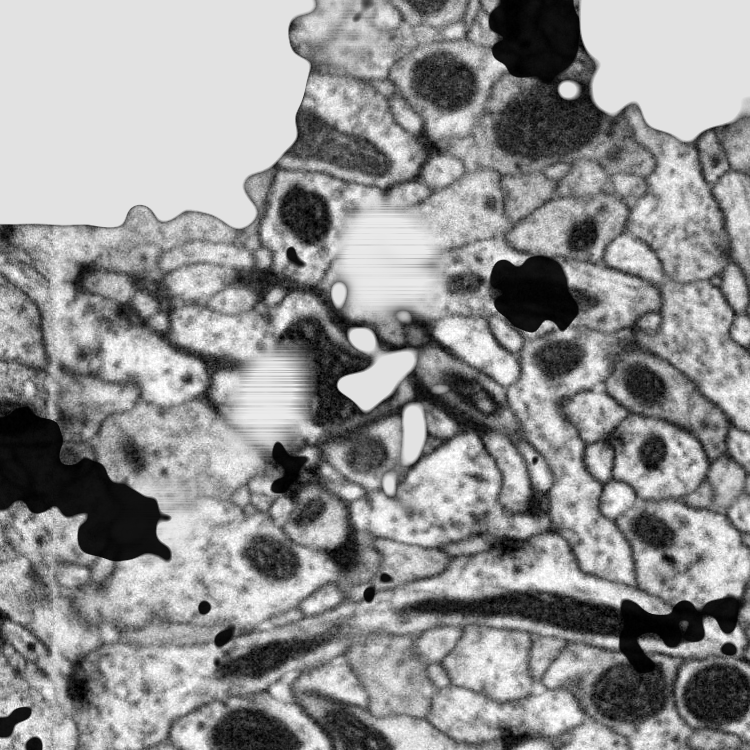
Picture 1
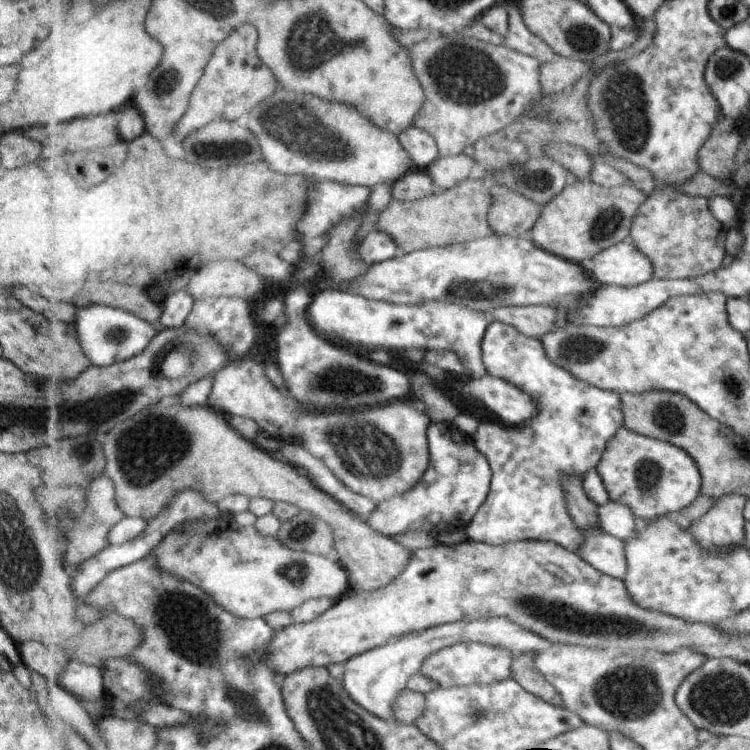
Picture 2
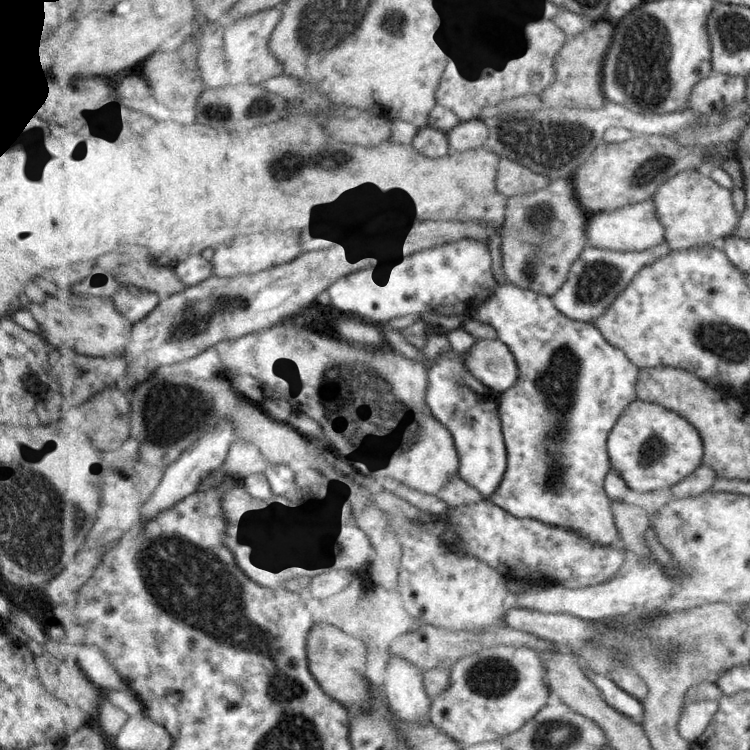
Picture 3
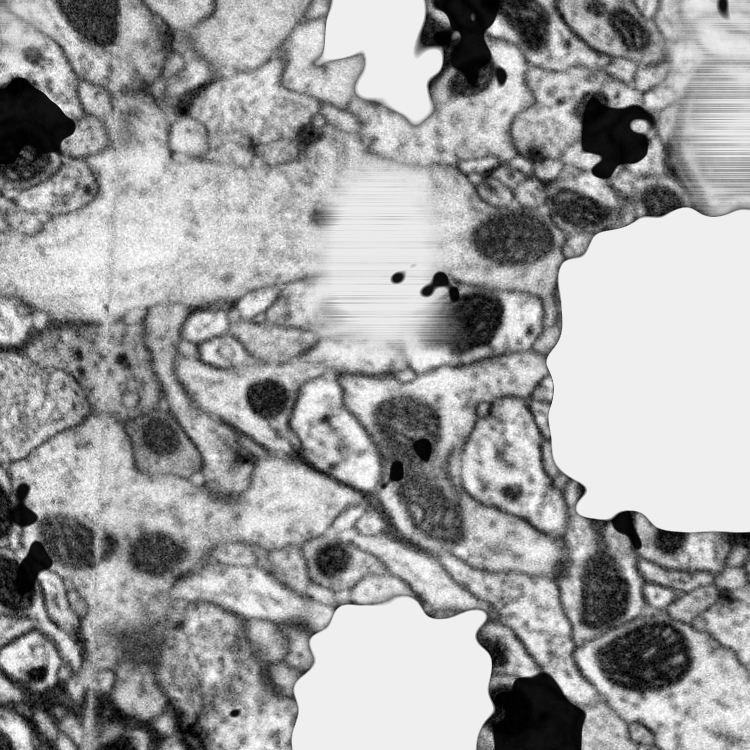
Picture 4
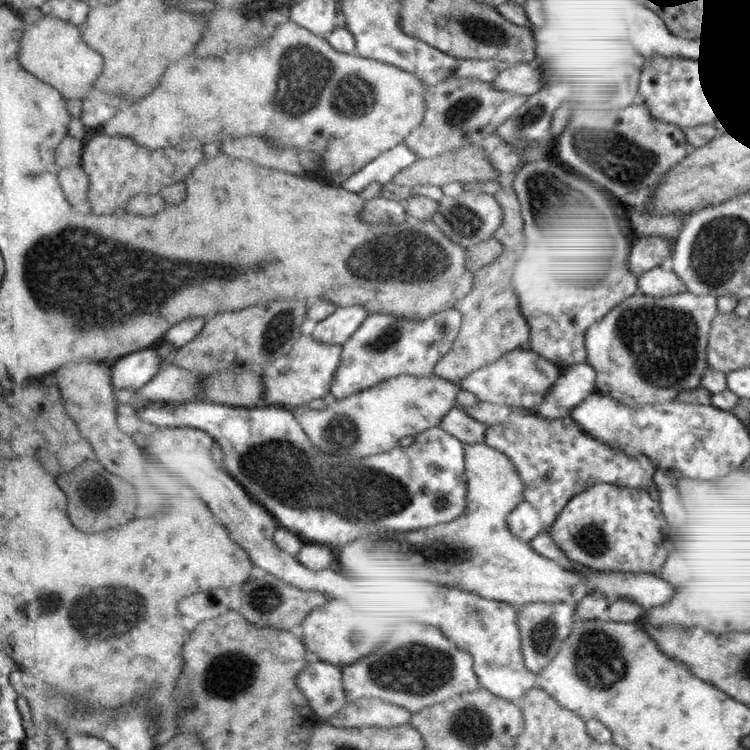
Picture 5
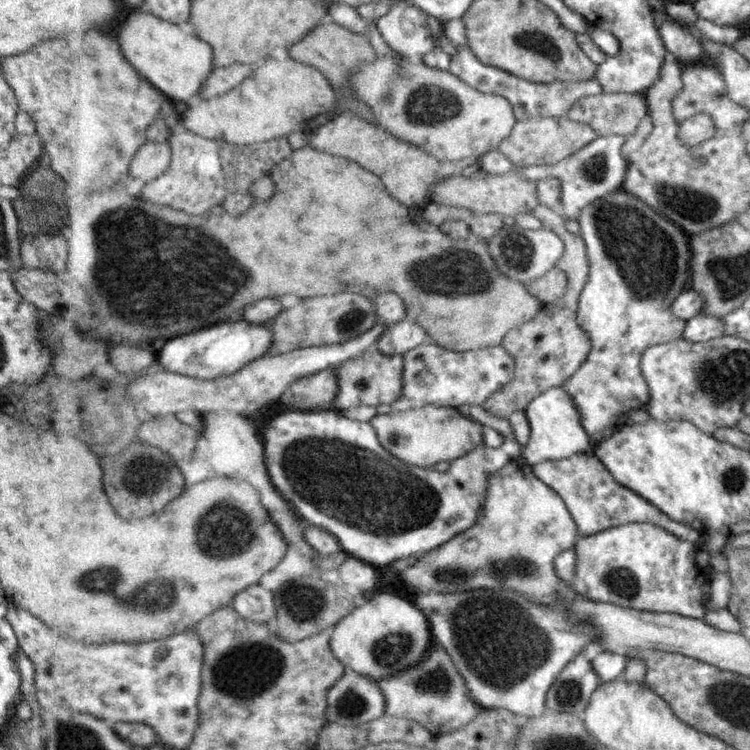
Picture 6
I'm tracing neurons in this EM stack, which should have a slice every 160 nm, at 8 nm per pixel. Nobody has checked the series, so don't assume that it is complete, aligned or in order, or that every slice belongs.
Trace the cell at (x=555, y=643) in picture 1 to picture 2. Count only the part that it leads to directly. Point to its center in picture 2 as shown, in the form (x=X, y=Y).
(x=525, y=673)

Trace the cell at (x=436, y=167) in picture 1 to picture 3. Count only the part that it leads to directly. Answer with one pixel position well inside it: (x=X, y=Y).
(x=468, y=135)

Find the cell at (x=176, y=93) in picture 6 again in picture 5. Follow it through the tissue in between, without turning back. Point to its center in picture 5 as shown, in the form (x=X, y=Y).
(x=54, y=50)

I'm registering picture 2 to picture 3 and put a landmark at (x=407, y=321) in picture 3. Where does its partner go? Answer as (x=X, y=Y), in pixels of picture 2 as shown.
(x=394, y=357)

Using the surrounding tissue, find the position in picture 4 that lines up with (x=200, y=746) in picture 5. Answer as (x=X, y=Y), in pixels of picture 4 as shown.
(x=248, y=704)

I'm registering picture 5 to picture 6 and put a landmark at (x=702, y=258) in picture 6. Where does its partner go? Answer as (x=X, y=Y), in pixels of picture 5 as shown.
(x=638, y=216)

